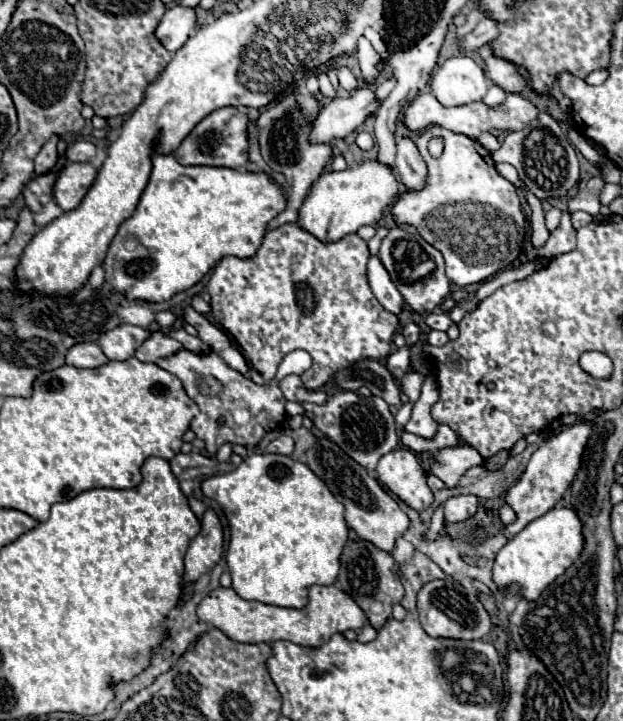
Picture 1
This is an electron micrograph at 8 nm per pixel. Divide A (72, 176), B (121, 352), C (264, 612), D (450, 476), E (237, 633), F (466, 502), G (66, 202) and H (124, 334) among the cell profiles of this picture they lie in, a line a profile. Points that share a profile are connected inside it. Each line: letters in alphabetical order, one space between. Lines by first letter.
A G
B H
C E
D
F

